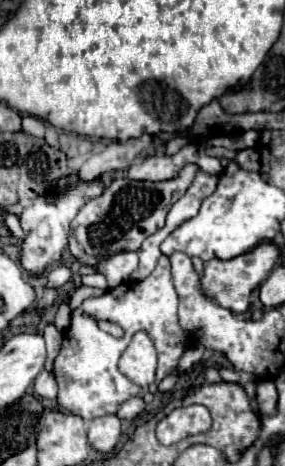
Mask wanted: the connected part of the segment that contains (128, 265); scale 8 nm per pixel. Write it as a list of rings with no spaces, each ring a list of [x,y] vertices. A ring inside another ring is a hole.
[[[123,251],[117,253],[115,257],[107,257],[107,261],[99,261],[99,265],[95,265],[93,269],[103,273],[109,281],[109,287],[117,287],[121,283],[125,283],[131,273],[137,269],[139,261],[137,261],[137,253],[135,251]]]

